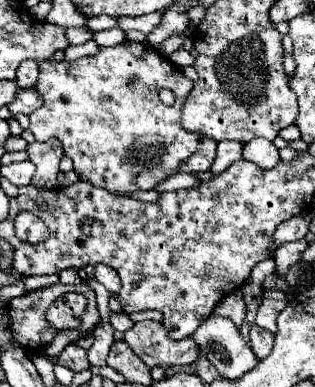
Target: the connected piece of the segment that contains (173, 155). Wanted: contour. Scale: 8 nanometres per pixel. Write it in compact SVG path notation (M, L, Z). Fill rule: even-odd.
M124 41L116 47L102 47L94 57L80 57L76 61L42 61L36 91L42 95L44 103L30 113L30 131L36 141L56 137L62 143L64 153L74 161L74 171L78 177L94 187L102 187L118 195L152 191L174 173L210 171L216 159L214 139L188 133L180 125L180 109L190 89L192 81L148 43ZM160 89L170 89L174 93L174 105L164 105L160 101Z

